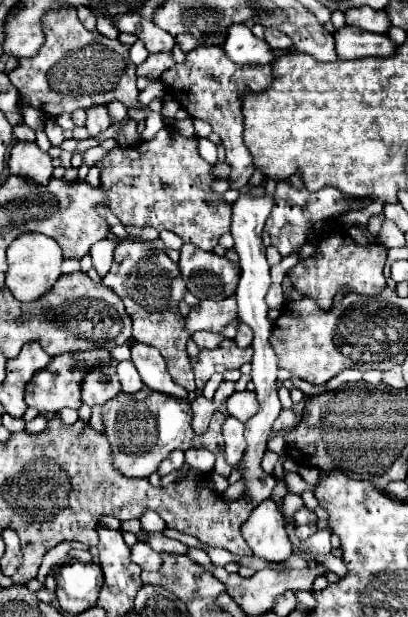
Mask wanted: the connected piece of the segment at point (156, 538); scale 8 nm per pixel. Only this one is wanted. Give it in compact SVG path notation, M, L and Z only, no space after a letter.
M149 533L149 539L147 539L149 547L155 549L155 551L167 551L167 553L185 553L187 547L175 539L169 539L165 537L163 533Z

